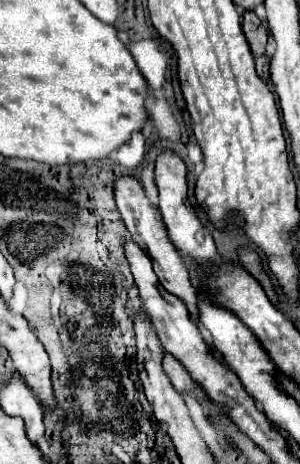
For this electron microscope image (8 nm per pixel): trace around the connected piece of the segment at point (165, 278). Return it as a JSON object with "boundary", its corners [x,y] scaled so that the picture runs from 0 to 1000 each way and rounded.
{"boundary":[[[400,381],[400,390],[387,390],[387,442],[393,442],[393,450],[407,459],[407,472],[427,489],[427,498],[433,498],[433,515],[467,537],[487,541],[540,619],[560,631],[600,640],[633,662],[627,670],[640,670],[640,692],[653,692],[653,623],[640,619],[640,610],[627,601],[627,580],[613,580],[613,567],[600,563],[600,550],[587,545],[587,532],[560,519],[560,502],[553,502],[553,494],[533,476],[533,463],[500,442],[473,394],[453,390],[447,381]]]}

